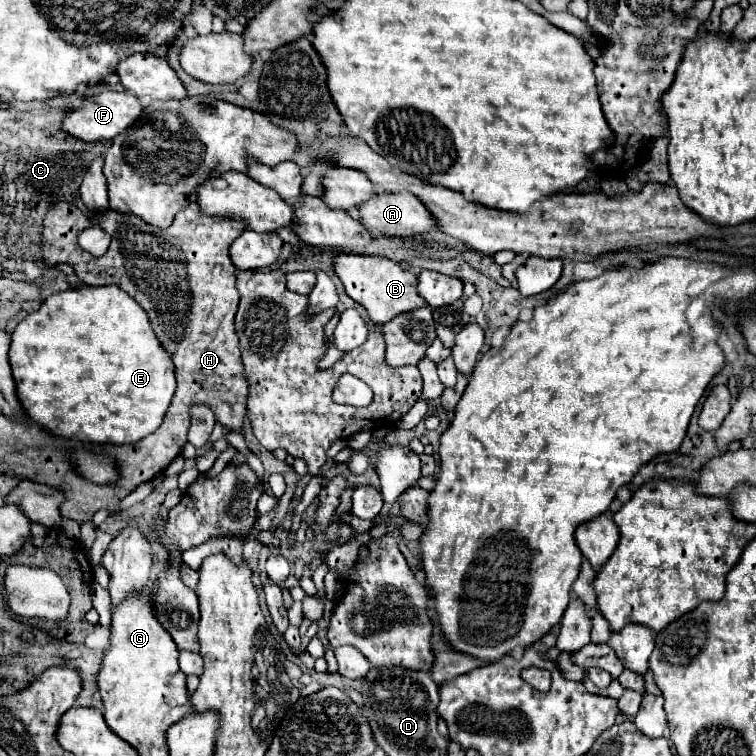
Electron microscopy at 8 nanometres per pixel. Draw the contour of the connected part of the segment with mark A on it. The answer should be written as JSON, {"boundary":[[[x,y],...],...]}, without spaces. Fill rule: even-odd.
{"boundary":[[[377,191],[369,201],[361,203],[359,209],[359,221],[363,223],[363,227],[367,231],[373,233],[381,233],[385,237],[415,237],[421,235],[429,229],[435,227],[435,221],[431,217],[431,213],[427,211],[427,207],[409,191],[399,191],[399,193],[385,193],[385,191]]]}

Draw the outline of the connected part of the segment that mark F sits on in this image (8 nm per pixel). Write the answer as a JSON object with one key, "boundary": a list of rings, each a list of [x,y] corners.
{"boundary":[[[103,91],[91,97],[85,97],[81,107],[71,109],[65,119],[61,121],[61,131],[67,135],[79,137],[81,141],[93,143],[93,141],[109,141],[111,137],[125,131],[129,125],[133,125],[141,115],[141,103],[131,93],[115,93],[115,91]]]}

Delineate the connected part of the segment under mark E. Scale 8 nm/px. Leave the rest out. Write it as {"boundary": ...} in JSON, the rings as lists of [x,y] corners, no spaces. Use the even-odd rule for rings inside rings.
{"boundary":[[[103,285],[103,287],[75,287],[75,289],[67,289],[63,293],[55,293],[51,297],[47,297],[41,307],[27,315],[13,331],[13,343],[9,349],[9,363],[13,369],[13,379],[15,379],[15,387],[17,387],[17,397],[19,403],[23,407],[23,411],[29,415],[29,419],[33,419],[35,423],[39,423],[43,429],[47,429],[51,435],[69,439],[69,443],[73,443],[73,467],[77,467],[77,473],[85,479],[89,479],[91,483],[117,483],[117,463],[113,463],[109,459],[109,455],[95,455],[89,453],[83,443],[89,445],[125,445],[125,443],[135,443],[139,439],[143,439],[145,435],[151,435],[161,423],[163,423],[163,415],[173,399],[177,381],[175,381],[175,367],[171,361],[171,355],[167,351],[161,349],[161,343],[157,341],[153,327],[149,323],[147,313],[135,303],[135,299],[131,299],[129,295],[125,295],[125,291],[121,291],[117,285]]]}

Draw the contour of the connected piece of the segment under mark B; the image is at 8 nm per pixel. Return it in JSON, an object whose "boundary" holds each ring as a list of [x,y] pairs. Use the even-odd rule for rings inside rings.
{"boundary":[[[335,253],[333,271],[345,285],[345,293],[359,305],[365,307],[369,319],[377,325],[393,319],[399,313],[423,307],[425,301],[417,293],[417,275],[393,263],[385,255],[367,253]]]}

